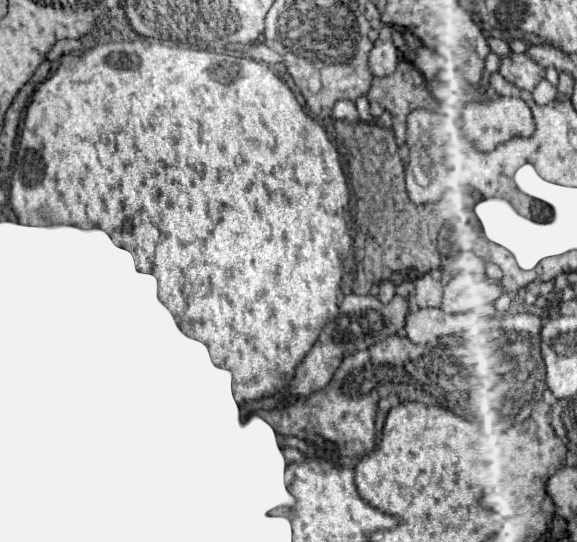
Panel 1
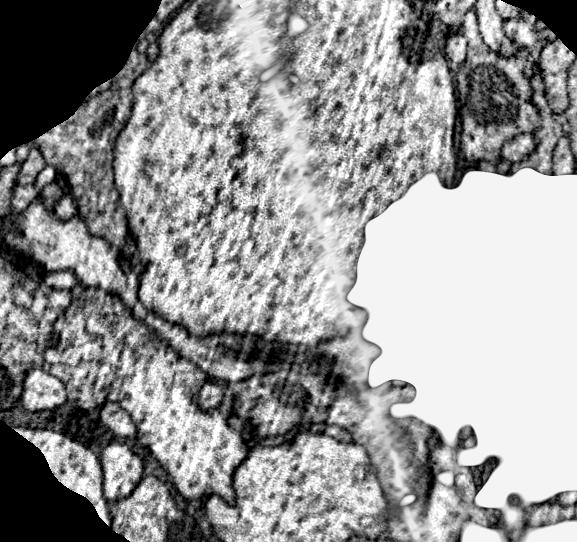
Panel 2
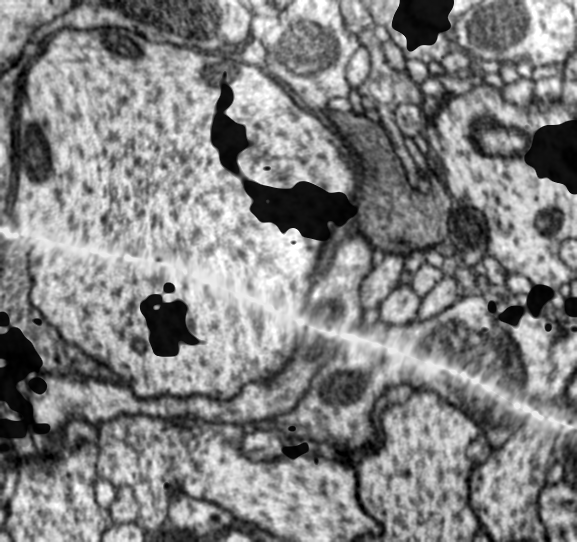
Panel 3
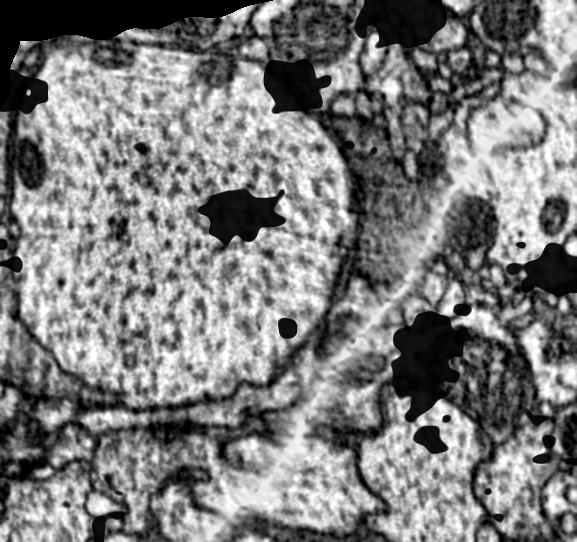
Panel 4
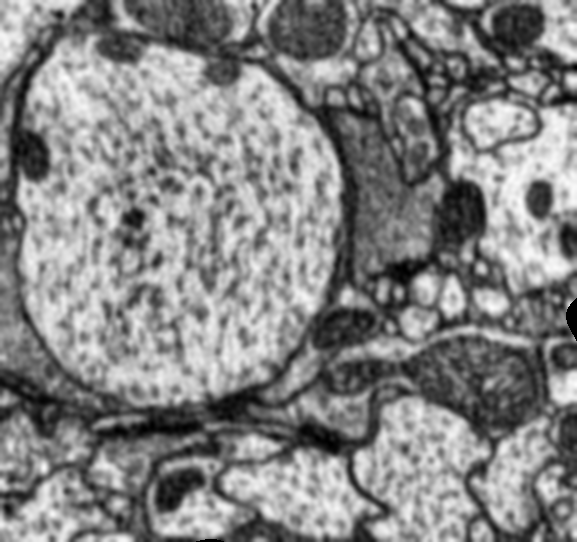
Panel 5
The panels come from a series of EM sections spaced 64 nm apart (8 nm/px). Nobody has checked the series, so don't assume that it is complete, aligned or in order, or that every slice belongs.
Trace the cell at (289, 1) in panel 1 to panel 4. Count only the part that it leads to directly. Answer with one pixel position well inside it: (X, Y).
(315, 35)

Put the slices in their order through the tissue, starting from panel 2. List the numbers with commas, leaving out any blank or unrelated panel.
2, 3, 4, 5, 1

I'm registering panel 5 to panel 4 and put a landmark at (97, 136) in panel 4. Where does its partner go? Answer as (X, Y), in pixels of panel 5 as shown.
(104, 126)

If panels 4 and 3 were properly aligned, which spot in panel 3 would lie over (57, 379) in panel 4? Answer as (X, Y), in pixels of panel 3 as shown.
(59, 351)

